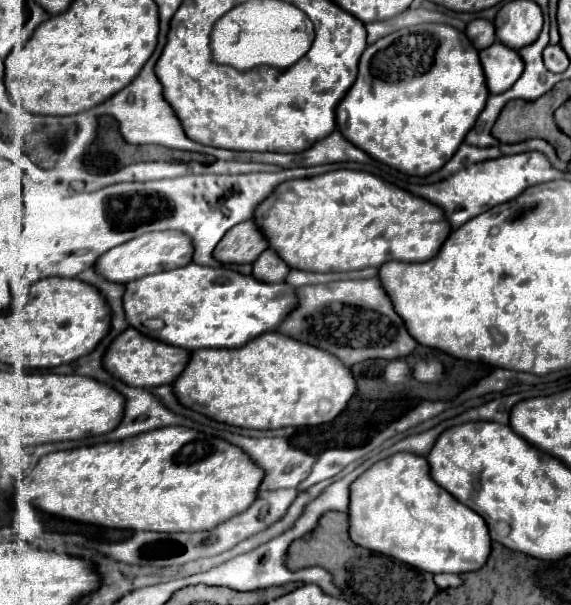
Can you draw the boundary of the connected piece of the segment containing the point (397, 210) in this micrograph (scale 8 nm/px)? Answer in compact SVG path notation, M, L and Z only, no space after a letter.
M328 171L308 179L290 179L280 183L266 199L256 205L252 215L254 225L264 231L268 247L274 249L288 267L318 273L340 273L364 267L380 267L386 261L420 263L428 261L440 249L440 243L448 237L448 221L440 209L408 191L388 185L380 177L362 171Z

